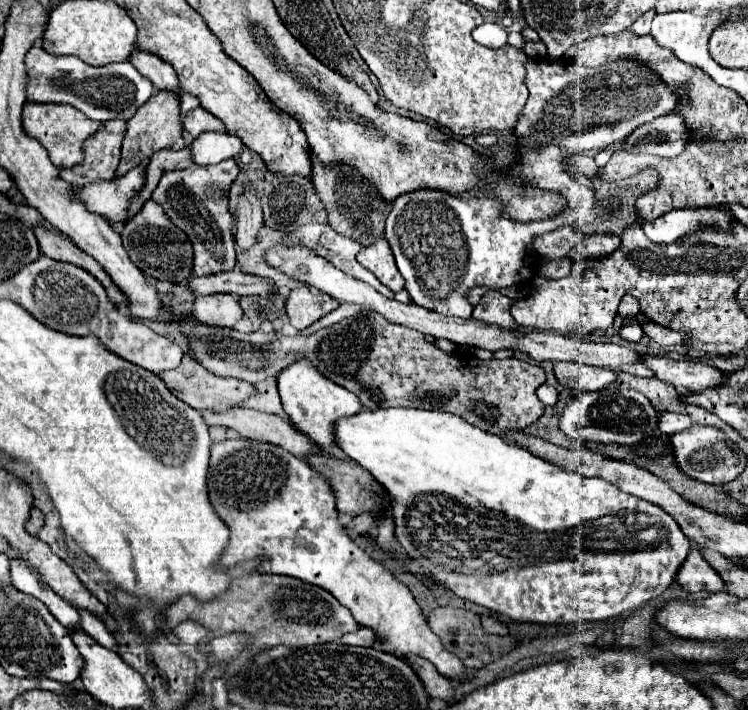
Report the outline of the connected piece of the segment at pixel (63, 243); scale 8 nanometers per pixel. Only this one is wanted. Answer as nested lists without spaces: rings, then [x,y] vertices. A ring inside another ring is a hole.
[[[40,224],[34,228],[34,236],[36,236],[38,244],[40,244],[40,252],[42,254],[46,254],[46,256],[50,256],[54,260],[72,262],[72,264],[82,266],[84,270],[88,270],[94,278],[98,278],[102,282],[102,286],[106,288],[106,292],[108,292],[108,296],[110,296],[110,300],[114,304],[126,302],[122,292],[108,278],[108,274],[92,260],[92,256],[88,256],[80,248],[76,248],[74,242],[68,236],[64,236],[62,232],[56,232],[56,230],[44,230],[44,226],[40,226]]]

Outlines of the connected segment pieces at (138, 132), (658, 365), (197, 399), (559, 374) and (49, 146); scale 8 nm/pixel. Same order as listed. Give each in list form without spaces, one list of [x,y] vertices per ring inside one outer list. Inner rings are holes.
[[[156,90],[154,96],[140,106],[140,110],[128,120],[128,130],[122,142],[122,160],[118,166],[118,174],[116,178],[122,178],[132,166],[142,164],[144,160],[148,160],[154,152],[158,150],[180,150],[184,148],[184,130],[182,130],[182,122],[180,122],[180,100],[178,94],[168,94],[168,92],[160,92]],[[136,152],[140,152],[140,156],[134,156]]]
[[[646,356],[644,364],[656,372],[656,378],[672,386],[688,386],[692,390],[710,390],[720,388],[728,378],[728,372],[722,372],[710,366],[704,360],[696,358],[668,358],[668,356]]]
[[[184,356],[182,364],[174,370],[166,370],[160,372],[160,378],[164,380],[164,384],[170,388],[170,392],[174,396],[178,396],[182,402],[186,402],[188,406],[196,408],[196,410],[210,410],[210,412],[226,412],[234,406],[244,404],[248,398],[256,396],[258,390],[244,380],[234,380],[234,378],[220,378],[214,376],[212,372],[208,372],[200,362],[196,362],[192,356]]]
[[[554,362],[554,376],[562,386],[580,392],[602,390],[604,386],[616,380],[616,372],[608,368],[574,364],[574,362]]]
[[[24,104],[22,112],[22,128],[30,138],[36,138],[50,154],[50,160],[58,168],[72,168],[84,160],[82,144],[88,136],[92,136],[98,128],[102,128],[102,122],[84,118],[78,110],[72,106],[60,106],[60,104]]]

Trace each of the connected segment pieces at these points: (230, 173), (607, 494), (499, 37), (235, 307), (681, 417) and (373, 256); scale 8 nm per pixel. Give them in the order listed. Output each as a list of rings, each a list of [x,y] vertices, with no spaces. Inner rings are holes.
[[[224,160],[212,166],[192,164],[190,168],[166,172],[152,192],[152,200],[158,202],[166,216],[178,226],[192,242],[194,248],[194,272],[196,276],[208,276],[216,272],[230,272],[236,266],[236,242],[232,234],[232,214],[228,212],[228,190],[238,176],[238,164]]]
[[[386,408],[386,410],[362,410],[360,414],[338,418],[334,424],[334,440],[342,448],[342,452],[356,460],[362,468],[366,468],[390,494],[394,516],[396,516],[396,538],[406,550],[406,554],[414,560],[418,560],[428,572],[430,578],[438,584],[442,584],[446,590],[454,592],[456,596],[470,600],[478,606],[484,606],[488,612],[512,618],[512,620],[526,620],[526,622],[542,622],[542,624],[568,624],[568,622],[582,622],[582,620],[606,620],[612,616],[620,616],[624,612],[632,612],[638,606],[662,596],[662,592],[674,582],[674,576],[692,550],[692,542],[684,536],[676,520],[672,520],[660,506],[654,506],[646,500],[640,500],[636,496],[624,494],[614,484],[602,480],[602,478],[586,478],[578,472],[558,470],[552,462],[546,462],[534,454],[530,454],[524,448],[518,448],[514,444],[504,442],[496,434],[488,434],[474,424],[466,422],[462,416],[450,414],[450,412],[428,412],[428,410],[416,410],[416,408]],[[654,520],[654,546],[650,546],[648,540],[636,540],[632,536],[632,524],[638,522],[652,522]]]
[[[484,22],[478,28],[474,28],[472,32],[474,40],[488,46],[488,48],[500,48],[508,44],[508,32],[502,24],[496,22]]]
[[[208,294],[196,296],[192,306],[194,320],[210,326],[228,326],[232,328],[242,318],[240,304],[230,294]]]
[[[662,412],[660,414],[660,432],[664,434],[676,434],[692,426],[690,416],[686,414],[674,414],[674,412]]]
[[[380,238],[374,244],[362,248],[356,258],[364,268],[368,268],[392,292],[398,292],[404,288],[404,278],[400,278],[400,272],[396,270],[396,264],[394,264],[386,238]]]

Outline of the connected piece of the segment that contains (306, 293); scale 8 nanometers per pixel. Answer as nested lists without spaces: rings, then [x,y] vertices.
[[[302,286],[302,288],[296,288],[290,292],[290,296],[286,300],[286,314],[294,328],[304,330],[312,322],[316,322],[322,316],[326,316],[328,312],[336,310],[338,306],[340,306],[338,300],[334,300],[326,294],[320,294],[320,292],[310,292],[310,288]]]

